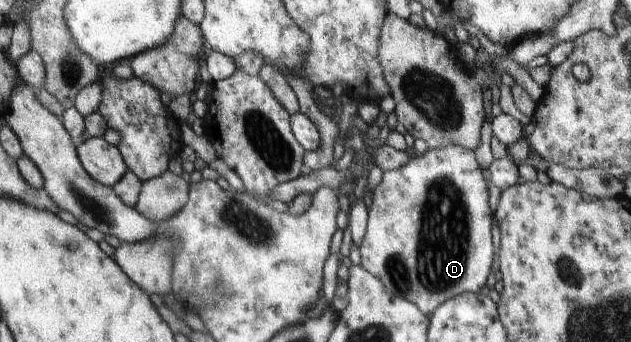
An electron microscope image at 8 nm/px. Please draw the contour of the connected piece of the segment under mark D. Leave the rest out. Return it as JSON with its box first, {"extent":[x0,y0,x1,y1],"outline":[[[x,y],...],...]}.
{"extent":[358,144,495,317],"outline":[[[457,144],[431,148],[421,156],[409,158],[403,168],[383,172],[381,182],[371,192],[367,230],[358,248],[360,265],[379,278],[391,294],[415,304],[428,317],[446,300],[464,292],[486,290],[495,256],[491,241],[494,213],[489,208],[486,181],[475,152]]]}

